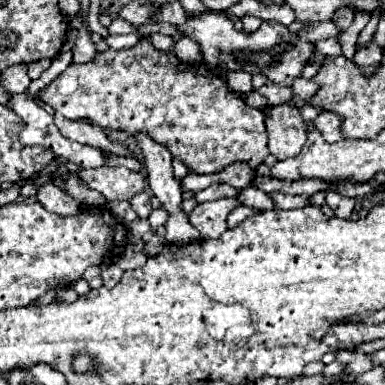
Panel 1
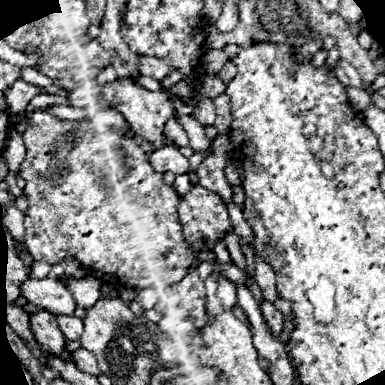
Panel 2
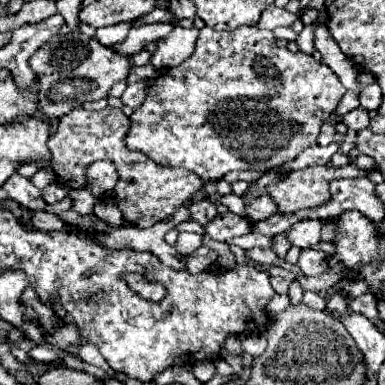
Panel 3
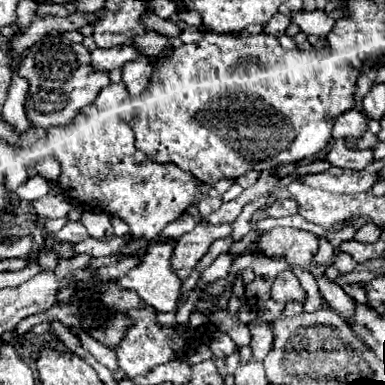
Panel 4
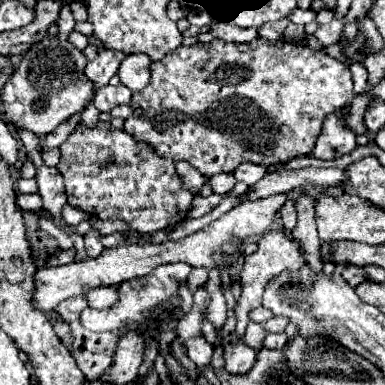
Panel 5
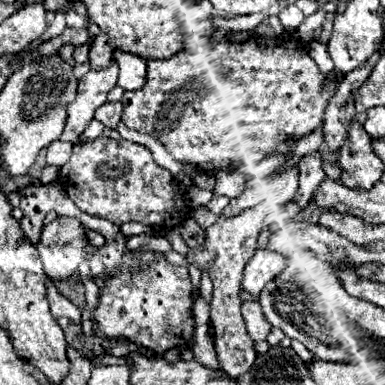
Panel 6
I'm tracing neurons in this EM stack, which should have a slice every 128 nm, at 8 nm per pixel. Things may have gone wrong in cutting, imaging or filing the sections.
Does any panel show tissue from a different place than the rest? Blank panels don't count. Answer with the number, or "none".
none

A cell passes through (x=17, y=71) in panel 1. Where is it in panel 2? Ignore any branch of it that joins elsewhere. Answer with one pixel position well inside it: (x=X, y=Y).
(x=17, y=95)

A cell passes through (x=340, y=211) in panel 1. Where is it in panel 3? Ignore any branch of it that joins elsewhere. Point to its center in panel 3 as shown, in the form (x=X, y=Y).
(x=24, y=191)

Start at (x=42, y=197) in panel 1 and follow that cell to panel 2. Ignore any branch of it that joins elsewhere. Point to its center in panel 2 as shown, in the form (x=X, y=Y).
(x=156, y=68)

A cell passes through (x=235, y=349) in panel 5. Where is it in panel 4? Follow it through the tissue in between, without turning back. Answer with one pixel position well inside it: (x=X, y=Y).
(x=251, y=384)

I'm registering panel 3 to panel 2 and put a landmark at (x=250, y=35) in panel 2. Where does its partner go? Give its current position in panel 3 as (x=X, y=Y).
(x=299, y=318)

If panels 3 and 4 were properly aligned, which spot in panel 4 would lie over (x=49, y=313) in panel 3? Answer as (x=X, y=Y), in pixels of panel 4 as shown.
(x=53, y=312)

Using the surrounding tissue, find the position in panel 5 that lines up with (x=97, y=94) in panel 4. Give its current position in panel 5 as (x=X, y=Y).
(x=101, y=93)

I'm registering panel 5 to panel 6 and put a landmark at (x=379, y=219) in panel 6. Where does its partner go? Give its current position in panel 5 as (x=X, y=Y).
(x=381, y=223)

